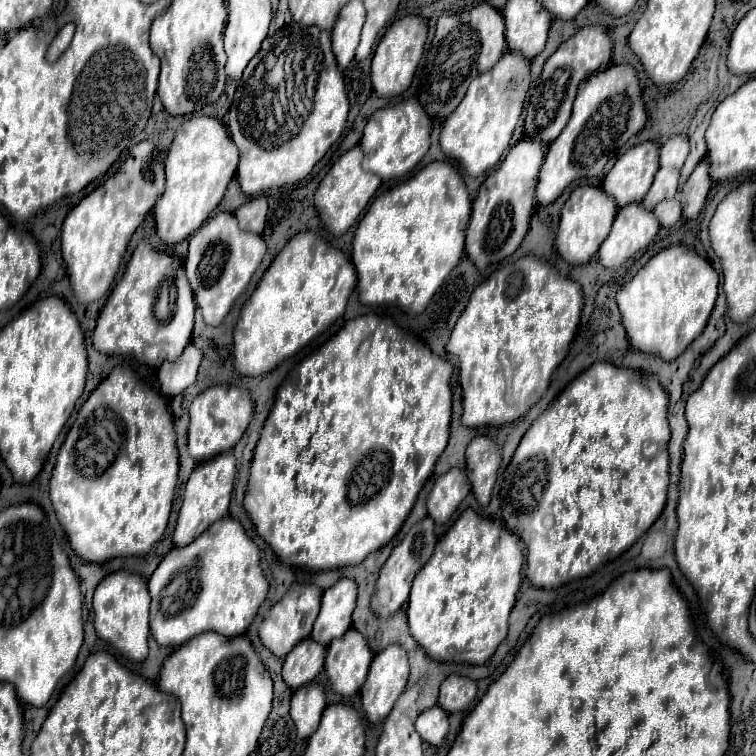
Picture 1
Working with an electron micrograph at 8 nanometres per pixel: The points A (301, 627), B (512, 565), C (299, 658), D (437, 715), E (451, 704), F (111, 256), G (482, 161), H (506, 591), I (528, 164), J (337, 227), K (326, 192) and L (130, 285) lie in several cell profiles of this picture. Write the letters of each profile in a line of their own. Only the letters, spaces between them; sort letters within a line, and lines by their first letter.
A
B H
C
D
E
F
G
I
J K
L

